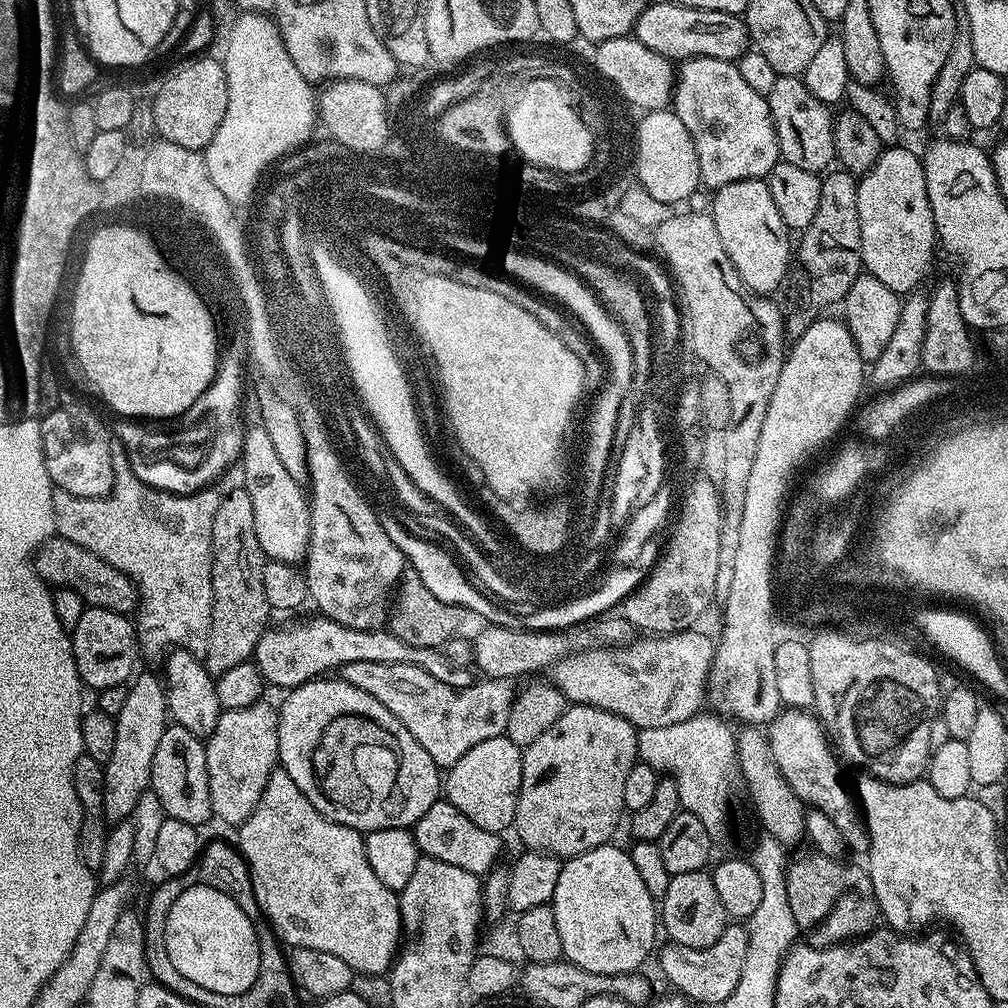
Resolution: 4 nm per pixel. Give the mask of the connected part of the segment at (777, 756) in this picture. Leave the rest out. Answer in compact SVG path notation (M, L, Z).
M788 708L772 719L766 733L773 750L773 760L801 803L808 808L822 810L822 814L829 816L851 851L853 848L860 854L867 853L868 830L864 827L862 813L849 785L847 788L840 777L841 761L819 719L811 711Z

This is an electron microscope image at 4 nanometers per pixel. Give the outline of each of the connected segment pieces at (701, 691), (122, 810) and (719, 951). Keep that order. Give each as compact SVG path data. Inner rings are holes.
M700 630L648 634L643 638L632 640L623 647L589 646L585 652L572 650L551 669L551 683L556 685L565 701L594 706L610 714L618 714L631 722L637 730L654 726L674 726L674 722L686 722L686 718L701 711L700 703L702 705L705 703L714 651L713 637L696 631Z
M138 676L128 684L126 706L122 706L122 710L114 718L114 754L110 754L108 763L104 765L104 816L109 825L129 819L133 815L131 812L139 806L144 791L149 791L154 750L158 750L158 742L162 742L164 729L170 723L165 685L161 677Z
M732 922L725 928L722 938L709 948L695 948L681 944L665 943L660 952L660 972L673 984L677 993L700 1004L723 1005L730 994L734 994L734 986L738 986L738 978L742 978L742 965L746 962L748 951L748 930L743 923Z

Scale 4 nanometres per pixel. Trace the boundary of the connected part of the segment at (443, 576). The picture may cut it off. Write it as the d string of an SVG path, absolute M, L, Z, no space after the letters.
M385 514L381 515L380 519L382 530L389 535L390 542L394 543L398 550L401 550L409 567L414 568L418 572L422 583L437 600L446 602L446 604L466 606L468 609L482 614L489 622L489 625L523 629L523 615L518 612L508 612L507 610L509 609L507 607L496 603L487 593L476 587L467 576L467 573L461 568L461 565L455 560L455 557L452 554L451 557L444 552L440 548L441 545L424 541L424 539L417 537L415 533L412 533L404 524L391 518L386 518Z

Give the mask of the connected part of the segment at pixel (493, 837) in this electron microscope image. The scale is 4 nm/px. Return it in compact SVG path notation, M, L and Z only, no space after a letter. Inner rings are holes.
M441 798L436 801L422 818L414 826L416 845L421 857L437 860L438 862L450 862L450 866L458 866L470 874L481 878L488 875L497 867L496 859L500 856L504 844L501 833L482 830L482 826L474 826L466 814L449 804L447 799Z

